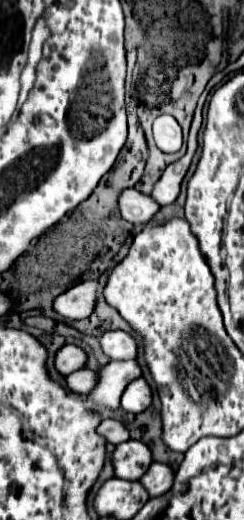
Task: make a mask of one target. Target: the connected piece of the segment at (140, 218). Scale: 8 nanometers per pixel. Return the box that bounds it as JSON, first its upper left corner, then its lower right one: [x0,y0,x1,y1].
[118,189,160,225]

